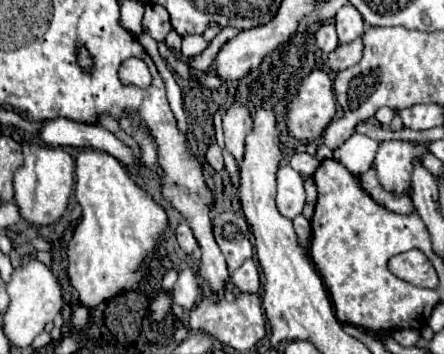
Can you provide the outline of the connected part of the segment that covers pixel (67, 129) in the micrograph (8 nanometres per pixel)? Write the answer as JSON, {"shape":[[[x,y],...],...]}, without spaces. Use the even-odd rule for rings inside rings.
{"shape":[[[68,118],[44,120],[38,130],[38,138],[48,146],[72,146],[72,148],[94,148],[112,154],[122,164],[140,166],[140,160],[132,156],[132,150],[110,134],[100,124],[88,126],[82,122],[72,122]]]}

